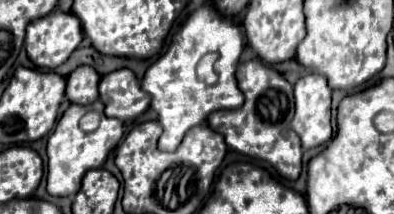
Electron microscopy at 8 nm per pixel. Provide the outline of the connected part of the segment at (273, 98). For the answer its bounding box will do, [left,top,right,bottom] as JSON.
[207,60,301,180]

